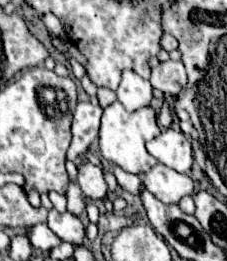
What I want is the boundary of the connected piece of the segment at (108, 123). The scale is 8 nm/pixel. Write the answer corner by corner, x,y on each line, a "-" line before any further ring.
115,101
103,111
101,117
101,131
99,131
101,155
107,161
125,169
127,173
147,173
151,167
157,165
157,159
147,153
145,143
157,135
159,135
159,127
157,127
157,113
153,107
143,107
135,113
129,113
119,101

